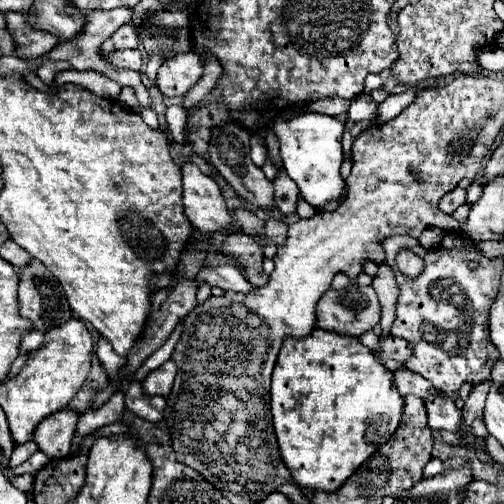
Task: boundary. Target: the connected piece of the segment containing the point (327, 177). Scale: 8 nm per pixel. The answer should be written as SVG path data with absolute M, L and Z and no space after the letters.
M304 112L290 120L278 118L270 126L270 130L280 142L282 164L288 176L298 184L304 200L316 210L334 210L346 192L346 184L340 176L344 124L334 116L326 116L320 112Z

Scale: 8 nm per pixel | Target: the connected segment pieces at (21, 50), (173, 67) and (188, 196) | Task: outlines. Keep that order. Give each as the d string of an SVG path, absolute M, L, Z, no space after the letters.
M8 12L6 14L6 24L8 32L14 36L18 44L18 56L20 58L36 58L44 56L46 52L52 50L52 46L58 44L58 36L38 30L32 24L28 24L28 14L22 12Z
M184 52L176 54L168 60L158 70L158 90L164 96L184 96L204 74L202 60L196 52Z
M184 156L182 160L182 190L184 190L184 210L194 228L204 234L228 234L232 216L224 204L218 184L212 176L202 174L202 170Z

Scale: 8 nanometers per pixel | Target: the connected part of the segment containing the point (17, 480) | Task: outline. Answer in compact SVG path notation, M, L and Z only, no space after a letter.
M32 474L14 476L14 478L12 478L12 486L18 488L18 490L22 490L22 492L30 492L30 490L32 490L32 480L34 480Z

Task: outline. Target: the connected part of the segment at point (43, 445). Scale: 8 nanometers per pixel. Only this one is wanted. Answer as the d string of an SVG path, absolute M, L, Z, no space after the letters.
M64 408L60 412L54 412L46 420L42 420L40 426L36 426L34 442L50 460L68 456L70 444L76 436L78 418L80 418L80 412Z

